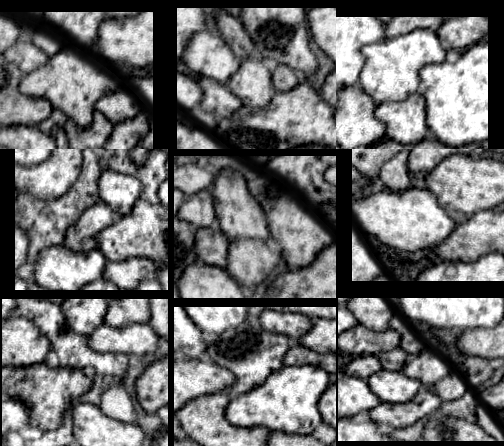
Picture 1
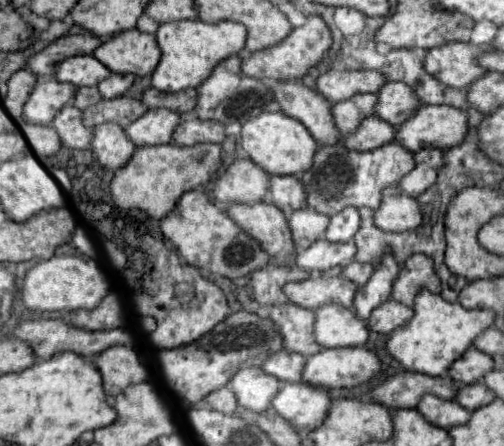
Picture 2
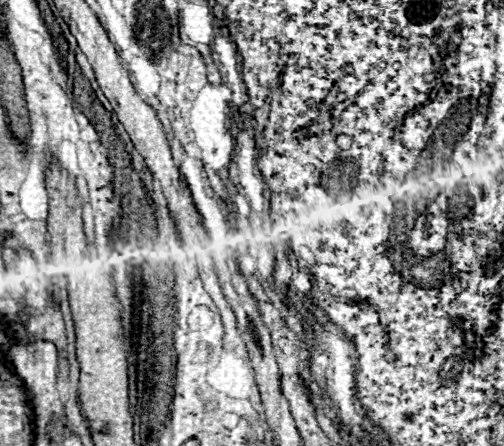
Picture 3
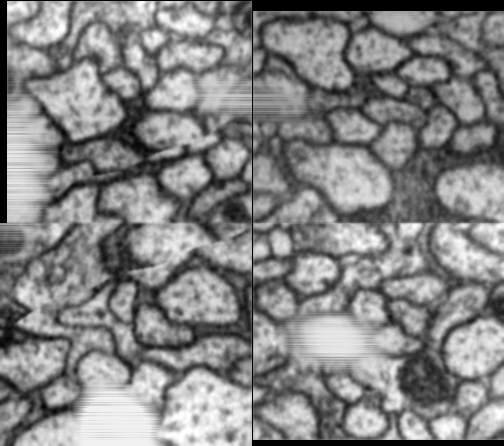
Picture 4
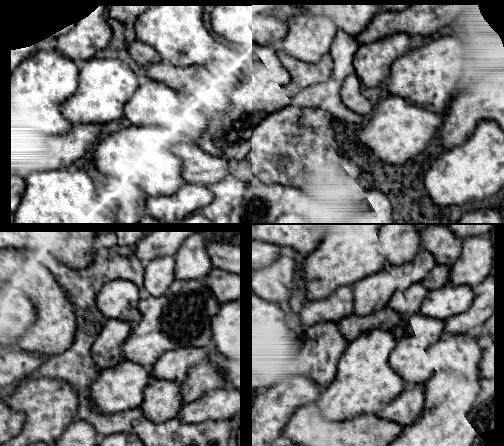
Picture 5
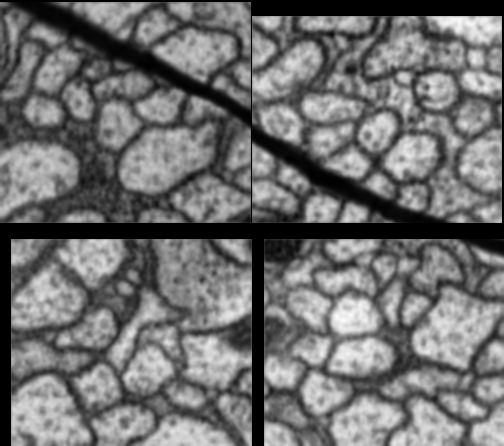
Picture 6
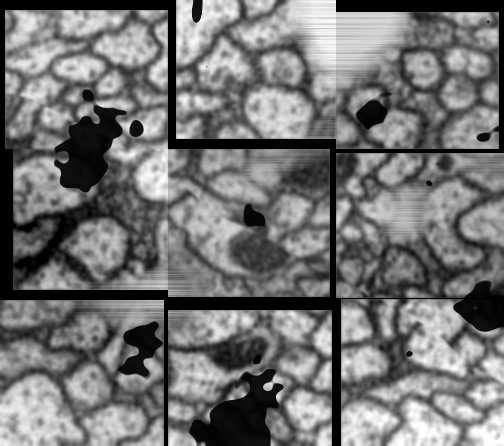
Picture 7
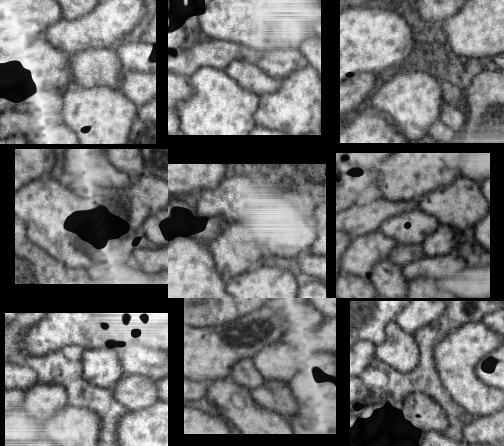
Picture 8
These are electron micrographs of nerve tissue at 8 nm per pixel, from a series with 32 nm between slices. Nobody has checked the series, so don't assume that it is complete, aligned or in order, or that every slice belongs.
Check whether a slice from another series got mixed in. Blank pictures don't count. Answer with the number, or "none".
3

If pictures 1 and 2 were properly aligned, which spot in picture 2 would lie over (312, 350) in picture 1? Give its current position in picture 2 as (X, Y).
(173, 109)

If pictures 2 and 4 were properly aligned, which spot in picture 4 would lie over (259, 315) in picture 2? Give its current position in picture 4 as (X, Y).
(243, 78)

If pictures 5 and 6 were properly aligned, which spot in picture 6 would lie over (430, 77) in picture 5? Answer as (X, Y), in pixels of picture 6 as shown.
(50, 297)

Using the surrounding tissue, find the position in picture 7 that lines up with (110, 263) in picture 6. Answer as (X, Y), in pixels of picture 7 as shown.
(119, 258)

